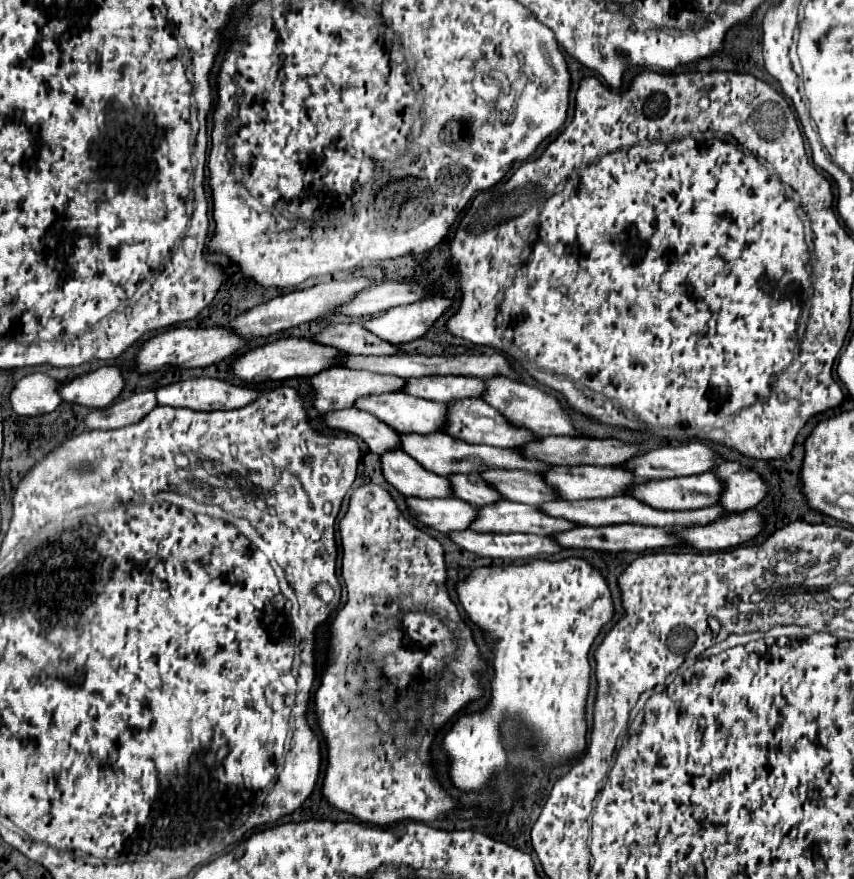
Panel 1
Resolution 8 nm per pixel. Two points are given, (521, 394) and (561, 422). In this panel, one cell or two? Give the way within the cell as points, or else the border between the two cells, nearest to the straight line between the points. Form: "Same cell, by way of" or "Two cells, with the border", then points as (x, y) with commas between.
Same cell, by way of (537, 402)

